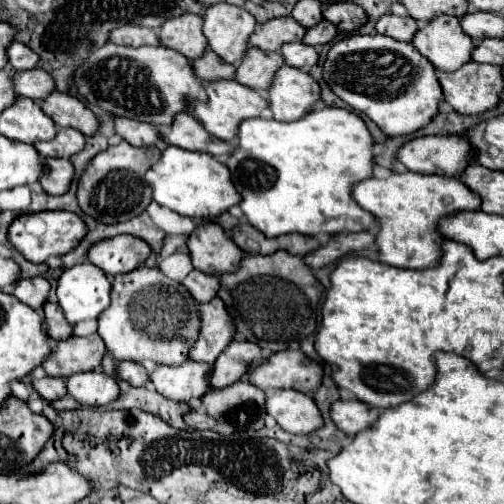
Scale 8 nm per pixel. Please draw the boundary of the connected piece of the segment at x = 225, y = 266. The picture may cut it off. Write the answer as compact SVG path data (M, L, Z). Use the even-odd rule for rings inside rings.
M203 222L189 236L187 246L193 258L193 266L213 276L237 270L237 262L241 262L243 258L243 250L215 222Z

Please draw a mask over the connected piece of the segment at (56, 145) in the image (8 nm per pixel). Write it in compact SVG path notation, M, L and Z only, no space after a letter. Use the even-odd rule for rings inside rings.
M59 128L57 136L49 142L33 144L43 158L71 158L85 146L85 136L73 128Z

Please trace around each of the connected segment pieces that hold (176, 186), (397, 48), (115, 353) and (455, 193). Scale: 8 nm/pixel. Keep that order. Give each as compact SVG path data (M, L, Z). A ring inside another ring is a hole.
M167 146L161 160L149 168L145 178L153 188L153 200L181 216L207 220L227 212L231 206L241 202L241 196L231 182L229 168L221 164L215 156L209 156L205 152L191 152Z
M353 34L333 44L323 78L341 100L355 112L369 116L387 136L405 136L425 128L439 114L439 104L445 100L441 98L437 68L413 44L383 34Z
M139 266L133 272L117 274L113 278L111 306L99 316L99 336L103 338L107 352L115 360L147 362L177 366L189 360L189 346L197 342L197 330L201 328L201 316L197 314L197 302L185 290L183 284L169 280L159 268ZM135 302L135 324L131 320L131 304Z
M401 172L389 178L369 178L353 188L353 198L361 208L377 218L379 260L397 268L433 268L441 260L441 234L437 224L445 216L457 212L481 210L481 198L473 194L461 180L449 176L427 176L417 172Z

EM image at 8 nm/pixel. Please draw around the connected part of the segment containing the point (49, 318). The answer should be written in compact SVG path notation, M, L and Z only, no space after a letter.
M47 302L43 306L43 312L45 312L45 328L47 328L47 334L53 340L67 340L69 336L73 336L73 326L69 326L69 322L65 320L65 314L59 308L59 304Z

